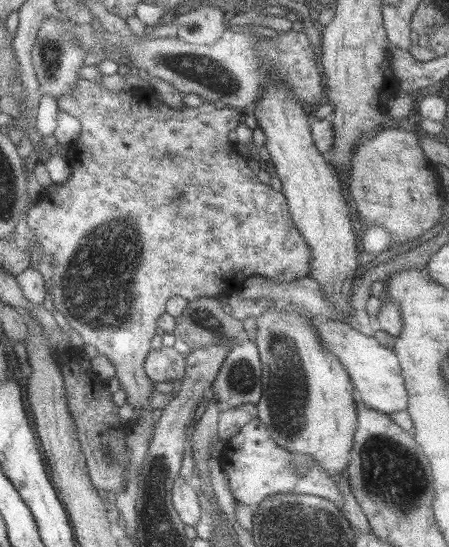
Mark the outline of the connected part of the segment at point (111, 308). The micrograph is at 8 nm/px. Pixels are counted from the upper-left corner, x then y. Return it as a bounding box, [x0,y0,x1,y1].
[26,79,311,483]

